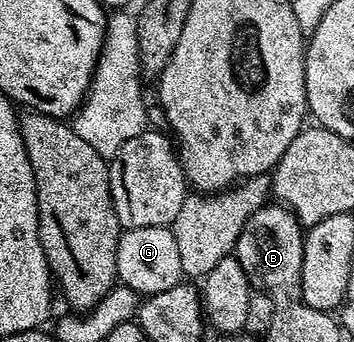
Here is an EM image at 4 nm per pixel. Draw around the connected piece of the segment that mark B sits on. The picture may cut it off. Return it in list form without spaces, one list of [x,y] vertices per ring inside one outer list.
[[[269,202],[258,209],[242,226],[234,249],[236,261],[246,270],[246,278],[257,293],[265,292],[276,303],[277,309],[300,308],[304,301],[300,298],[302,286],[302,250],[305,229],[295,214],[276,202]]]

